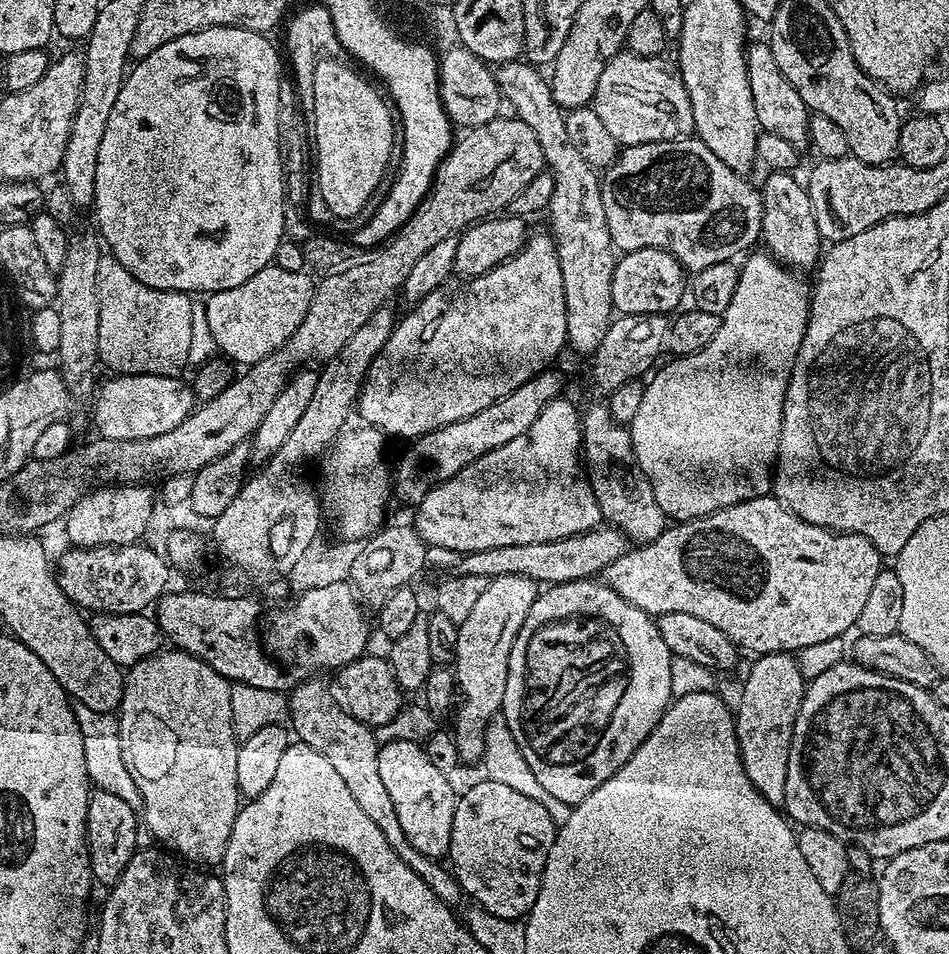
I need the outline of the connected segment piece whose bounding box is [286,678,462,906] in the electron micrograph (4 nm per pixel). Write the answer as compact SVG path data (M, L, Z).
M309 678L303 681L299 686L291 689L287 697L286 708L290 716L292 712L290 728L295 739L299 743L318 750L318 754L322 754L322 758L326 758L326 762L330 762L330 766L338 770L342 782L346 782L346 790L350 790L362 814L366 814L366 818L370 818L370 822L374 822L374 826L382 830L382 838L390 842L398 858L402 858L402 862L406 862L406 866L410 866L410 870L414 870L414 874L418 874L418 878L422 878L422 882L426 882L426 886L430 886L430 890L438 894L443 904L456 906L456 903L462 900L462 893L455 876L443 863L431 860L429 856L418 854L418 850L410 846L406 834L402 834L402 822L398 822L398 813L394 811L394 801L391 800L390 794L386 794L386 785L378 774L378 758L376 757L378 745L375 731L368 725L355 720L349 712L344 711L339 701L333 696L333 689L320 680L323 679Z

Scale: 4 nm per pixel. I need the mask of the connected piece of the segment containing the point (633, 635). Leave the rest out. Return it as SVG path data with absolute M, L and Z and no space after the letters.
M599 579L579 580L578 582L566 582L565 584L554 584L543 589L544 592L535 601L531 601L528 616L522 622L522 630L518 630L518 638L514 642L514 650L510 650L510 662L508 673L504 683L504 694L506 699L502 704L502 715L510 726L510 734L514 734L514 742L518 742L518 750L522 750L522 758L534 770L534 778L542 782L546 794L554 794L558 802L566 802L570 805L578 805L602 782L606 782L624 763L631 758L638 746L656 728L656 724L664 716L673 699L672 687L670 686L670 662L673 655L666 646L662 634L656 628L656 622L647 612L638 610L638 606L630 606L618 594L614 594L607 584Z

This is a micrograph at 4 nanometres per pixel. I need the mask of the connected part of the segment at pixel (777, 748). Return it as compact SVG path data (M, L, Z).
M766 652L753 660L756 661L748 672L748 681L740 692L740 705L734 708L736 737L746 778L750 778L754 790L758 790L766 802L780 806L788 796L786 776L791 735L796 732L794 724L802 706L806 681L800 673L795 655Z

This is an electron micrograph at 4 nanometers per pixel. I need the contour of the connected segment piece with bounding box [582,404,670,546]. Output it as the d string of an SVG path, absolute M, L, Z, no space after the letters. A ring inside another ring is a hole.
M592 404L583 409L582 463L601 517L633 545L650 544L669 527L669 517L664 515L662 506L658 506L652 484L634 454L631 431L618 424L604 404Z

